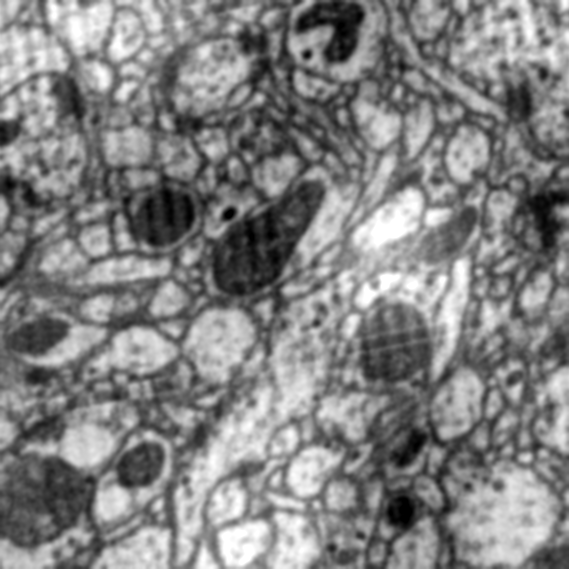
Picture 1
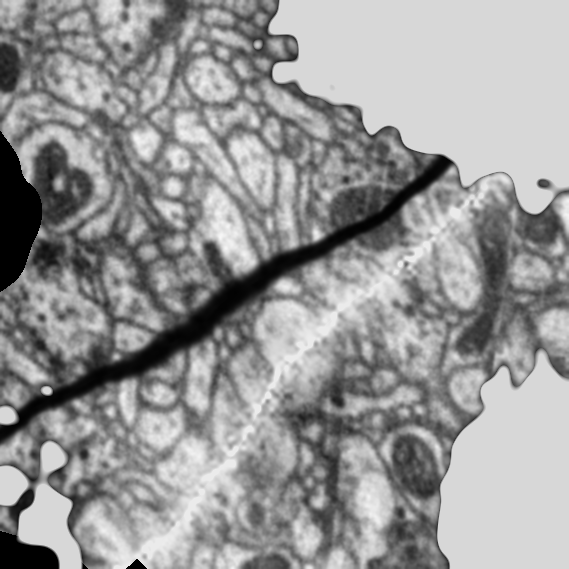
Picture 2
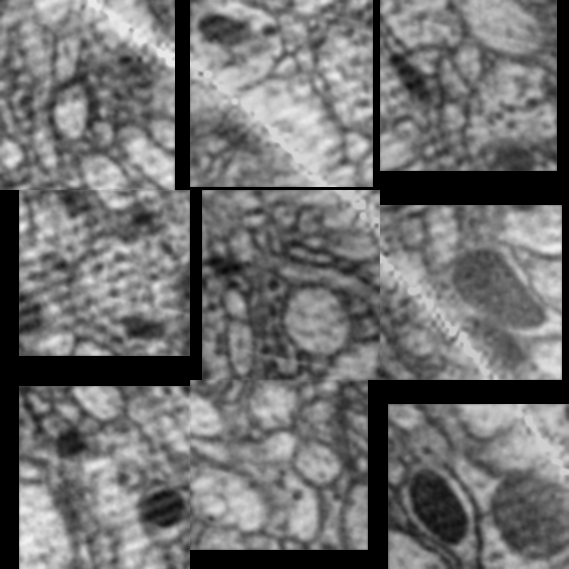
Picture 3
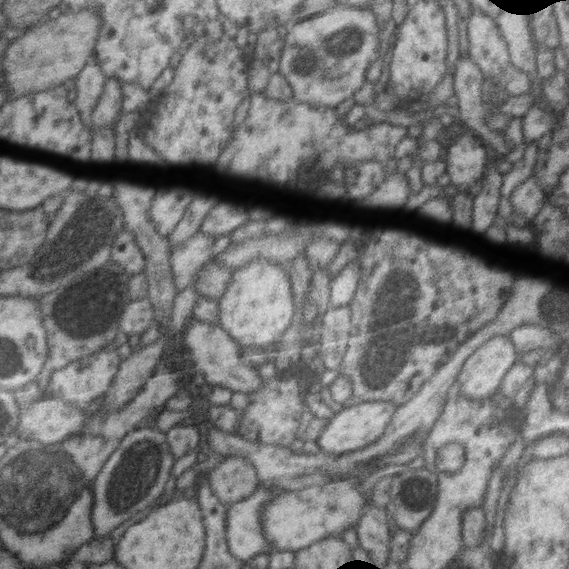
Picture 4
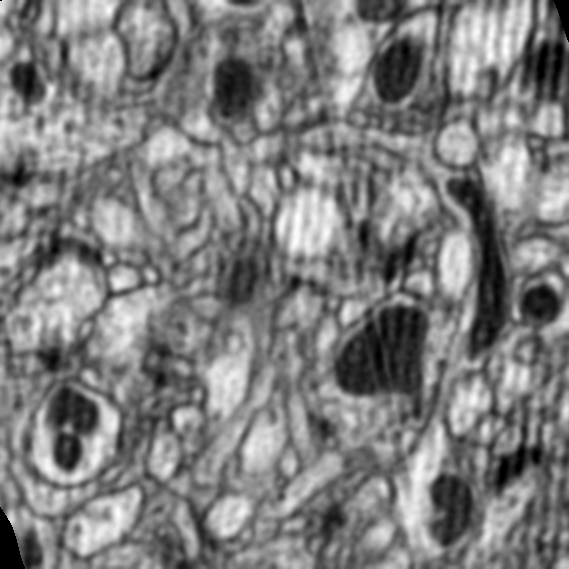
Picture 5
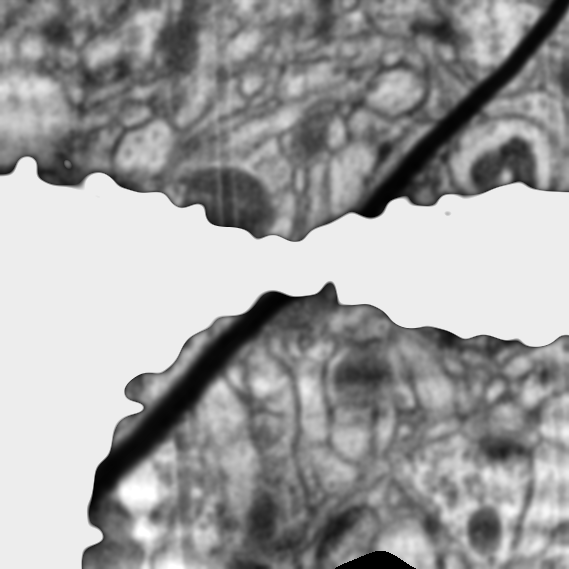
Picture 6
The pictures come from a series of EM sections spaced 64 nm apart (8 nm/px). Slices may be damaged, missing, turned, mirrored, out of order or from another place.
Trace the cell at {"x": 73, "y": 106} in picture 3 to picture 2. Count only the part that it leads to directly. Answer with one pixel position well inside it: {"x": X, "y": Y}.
{"x": 213, "y": 82}

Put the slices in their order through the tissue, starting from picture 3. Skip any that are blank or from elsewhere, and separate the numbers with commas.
3, 4, 5, 2, 6, 1

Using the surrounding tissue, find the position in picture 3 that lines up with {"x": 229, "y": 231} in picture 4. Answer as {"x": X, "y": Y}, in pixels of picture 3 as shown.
{"x": 353, "y": 261}

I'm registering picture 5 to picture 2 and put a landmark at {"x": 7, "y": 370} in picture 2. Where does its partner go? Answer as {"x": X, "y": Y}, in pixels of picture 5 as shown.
{"x": 0, "y": 249}

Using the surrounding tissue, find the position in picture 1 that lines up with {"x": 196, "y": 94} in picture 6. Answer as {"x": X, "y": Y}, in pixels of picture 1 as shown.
{"x": 504, "y": 343}

